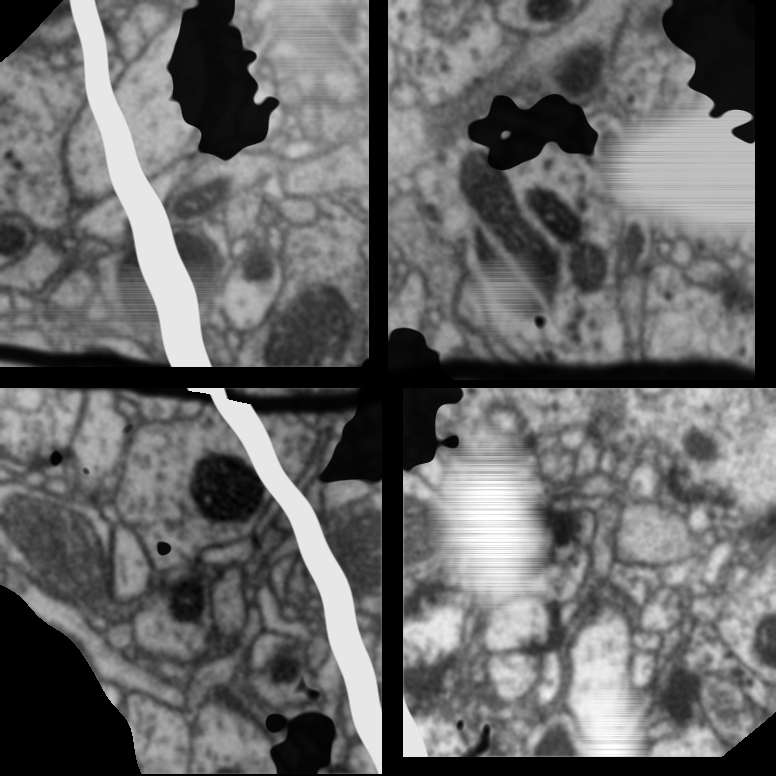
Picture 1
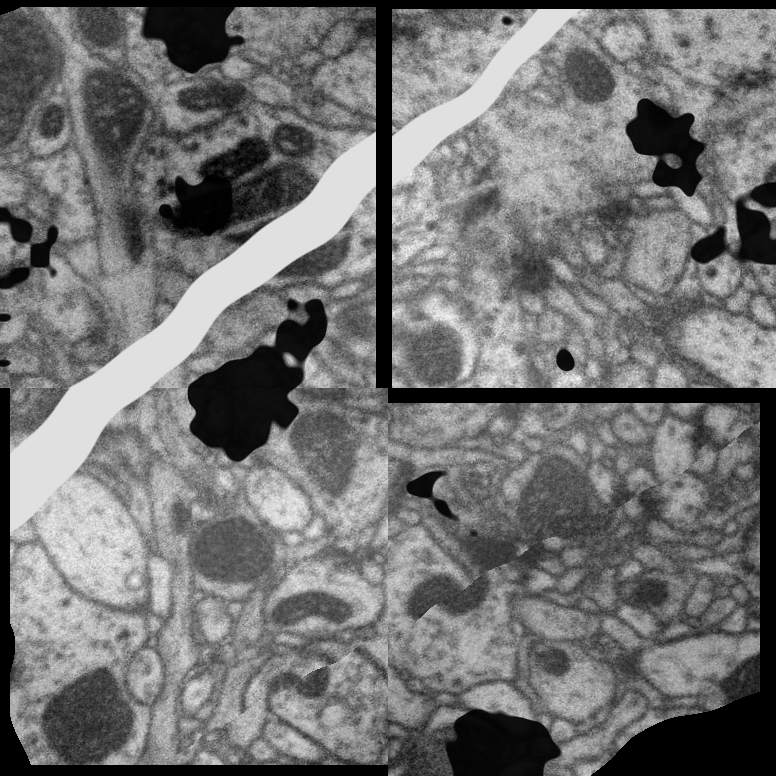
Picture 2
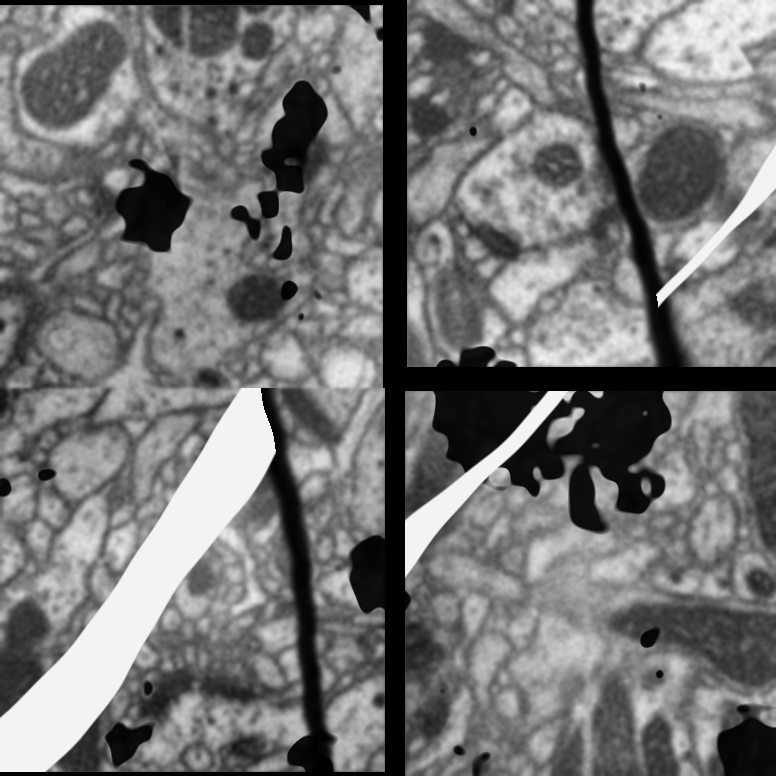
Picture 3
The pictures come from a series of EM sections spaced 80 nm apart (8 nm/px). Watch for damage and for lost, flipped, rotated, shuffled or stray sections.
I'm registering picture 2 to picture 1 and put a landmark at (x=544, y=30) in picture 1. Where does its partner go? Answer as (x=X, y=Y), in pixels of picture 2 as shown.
(x=72, y=121)

